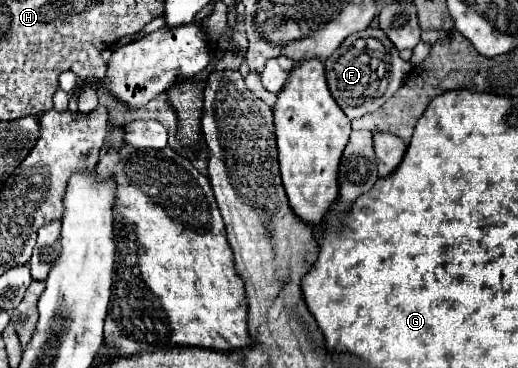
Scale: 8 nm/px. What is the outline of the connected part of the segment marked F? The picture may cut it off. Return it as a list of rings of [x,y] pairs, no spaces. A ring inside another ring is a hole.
[[[364,29],[342,41],[342,45],[326,59],[326,81],[338,107],[350,117],[358,119],[364,113],[380,109],[406,81],[412,71],[410,63],[402,61],[394,43],[382,33],[382,29]]]

